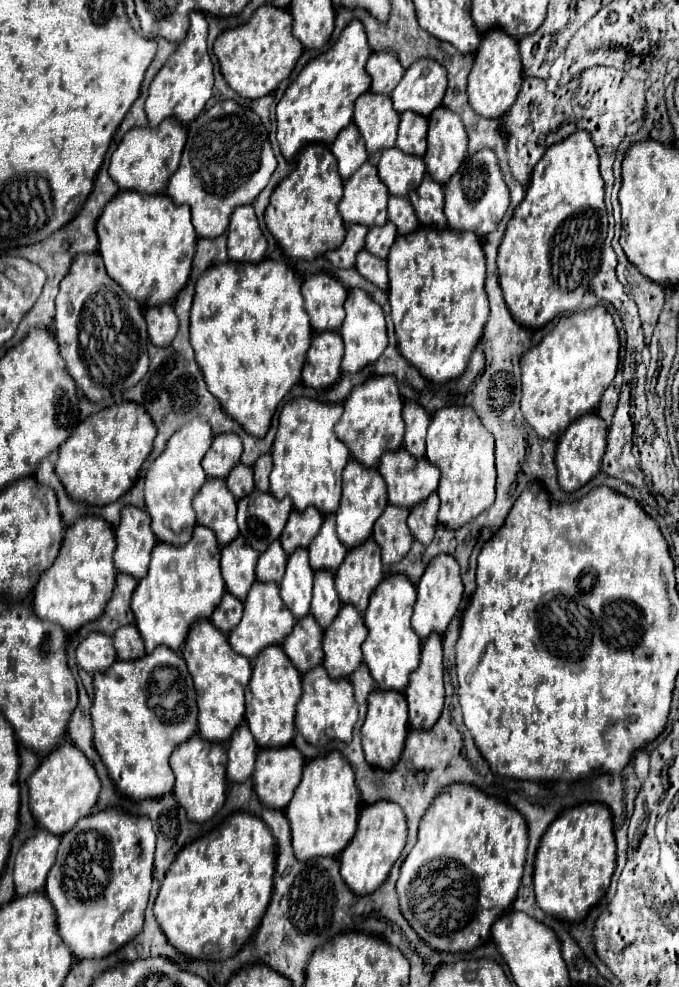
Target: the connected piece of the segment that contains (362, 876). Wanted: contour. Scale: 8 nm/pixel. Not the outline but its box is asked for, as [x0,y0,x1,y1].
[340,800,406,894]

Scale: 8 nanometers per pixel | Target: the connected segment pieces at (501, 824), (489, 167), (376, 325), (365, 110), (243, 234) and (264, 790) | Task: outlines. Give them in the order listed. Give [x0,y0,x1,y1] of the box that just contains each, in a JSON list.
[[396,784,526,952],[444,148,510,238],[340,288,388,372],[354,90,400,154],[228,206,266,262],[252,744,304,808]]

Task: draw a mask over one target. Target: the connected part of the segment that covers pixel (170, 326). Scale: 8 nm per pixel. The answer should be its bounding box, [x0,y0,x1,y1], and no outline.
[144,304,178,346]

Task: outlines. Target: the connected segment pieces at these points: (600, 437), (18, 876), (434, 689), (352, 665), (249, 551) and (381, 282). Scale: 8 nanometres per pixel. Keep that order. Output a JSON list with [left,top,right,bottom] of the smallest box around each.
[[556,412,608,492],[14,828,60,896],[404,636,444,728],[322,604,368,678],[220,536,258,600],[356,250,388,290]]

